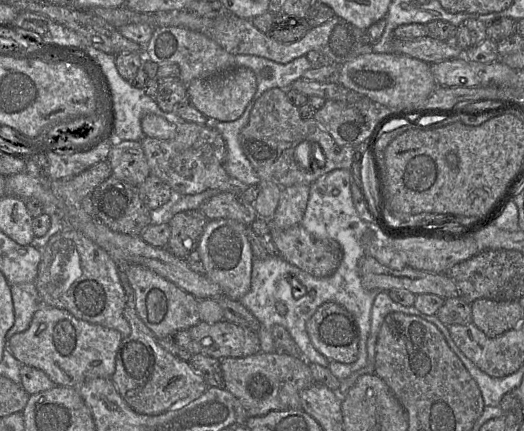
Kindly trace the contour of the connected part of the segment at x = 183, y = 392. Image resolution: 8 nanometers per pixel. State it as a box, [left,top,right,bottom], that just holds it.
[111,263,208,415]

